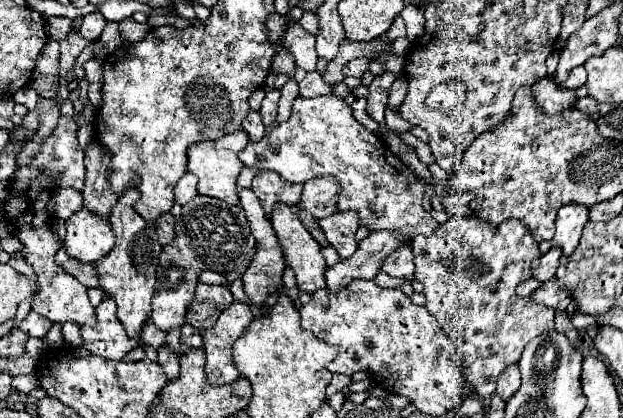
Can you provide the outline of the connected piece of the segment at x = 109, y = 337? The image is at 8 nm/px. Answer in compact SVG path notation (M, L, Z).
M105 298L97 306L97 326L81 326L83 348L89 354L103 356L107 360L123 360L123 356L139 344L139 338L131 340L127 332L123 332L123 324L119 324L115 310L115 302Z

